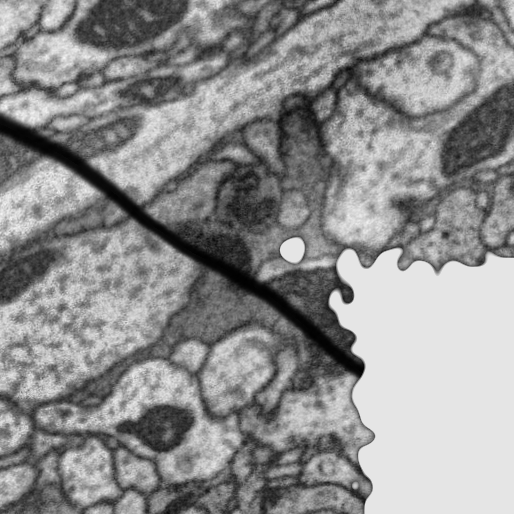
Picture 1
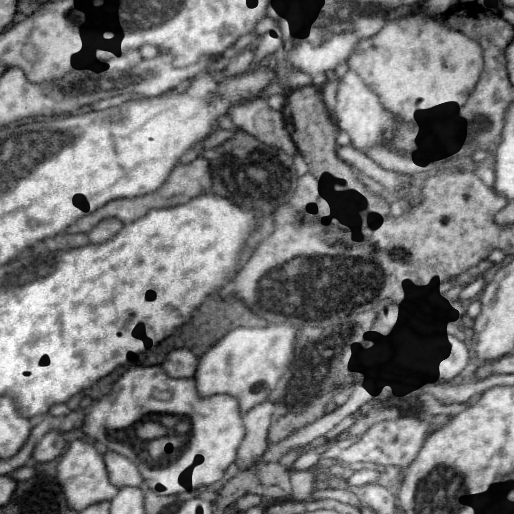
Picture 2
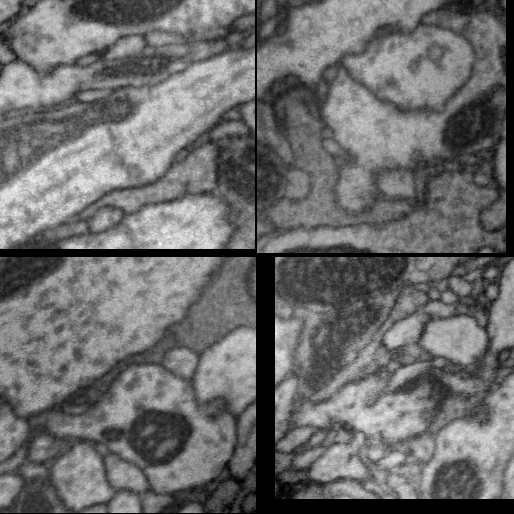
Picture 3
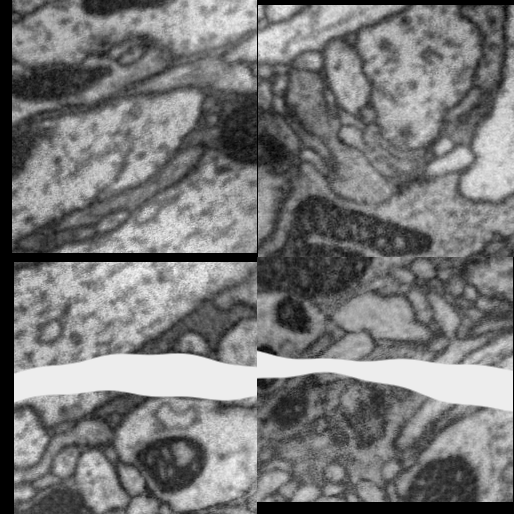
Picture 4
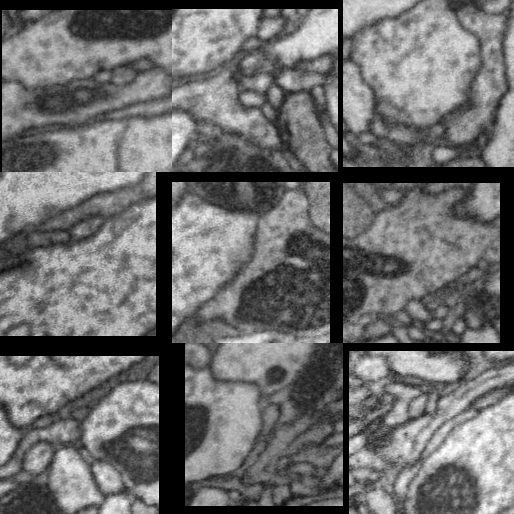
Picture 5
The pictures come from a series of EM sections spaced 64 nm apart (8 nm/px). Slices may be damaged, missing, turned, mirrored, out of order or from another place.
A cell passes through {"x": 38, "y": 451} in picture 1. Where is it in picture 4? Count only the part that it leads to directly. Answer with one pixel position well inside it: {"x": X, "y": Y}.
{"x": 63, "y": 466}

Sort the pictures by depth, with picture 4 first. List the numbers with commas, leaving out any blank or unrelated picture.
4, 5, 2, 3, 1

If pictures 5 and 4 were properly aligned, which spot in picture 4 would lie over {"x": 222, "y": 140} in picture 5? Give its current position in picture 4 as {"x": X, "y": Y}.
{"x": 240, "y": 108}

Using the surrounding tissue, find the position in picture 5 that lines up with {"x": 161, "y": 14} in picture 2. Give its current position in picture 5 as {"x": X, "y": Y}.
{"x": 163, "y": 24}

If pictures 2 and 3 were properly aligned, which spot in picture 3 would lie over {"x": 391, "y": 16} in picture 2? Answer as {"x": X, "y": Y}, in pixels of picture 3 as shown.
{"x": 382, "y": 11}

